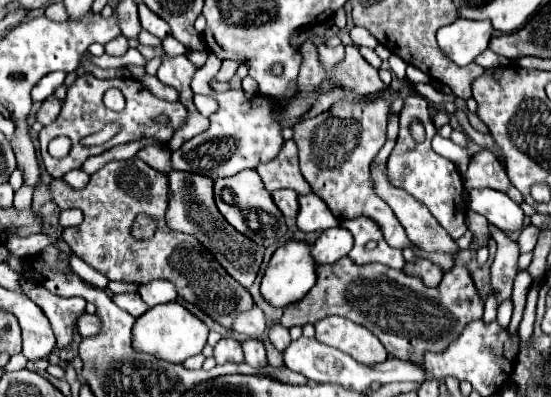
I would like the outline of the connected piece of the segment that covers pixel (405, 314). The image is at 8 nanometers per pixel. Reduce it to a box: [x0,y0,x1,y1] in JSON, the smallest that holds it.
[280,261,484,363]

